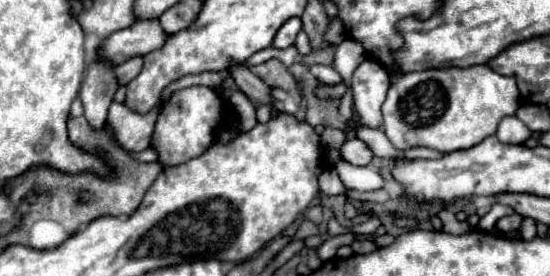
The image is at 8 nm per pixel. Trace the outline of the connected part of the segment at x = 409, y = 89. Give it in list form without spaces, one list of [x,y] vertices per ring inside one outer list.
[[[473,65],[467,69],[429,69],[415,71],[395,79],[389,87],[389,95],[383,103],[385,135],[393,147],[405,151],[413,147],[431,147],[439,153],[451,153],[459,149],[469,149],[481,143],[485,137],[495,135],[497,125],[503,117],[515,115],[519,107],[519,89],[513,77],[499,75],[487,65]]]

